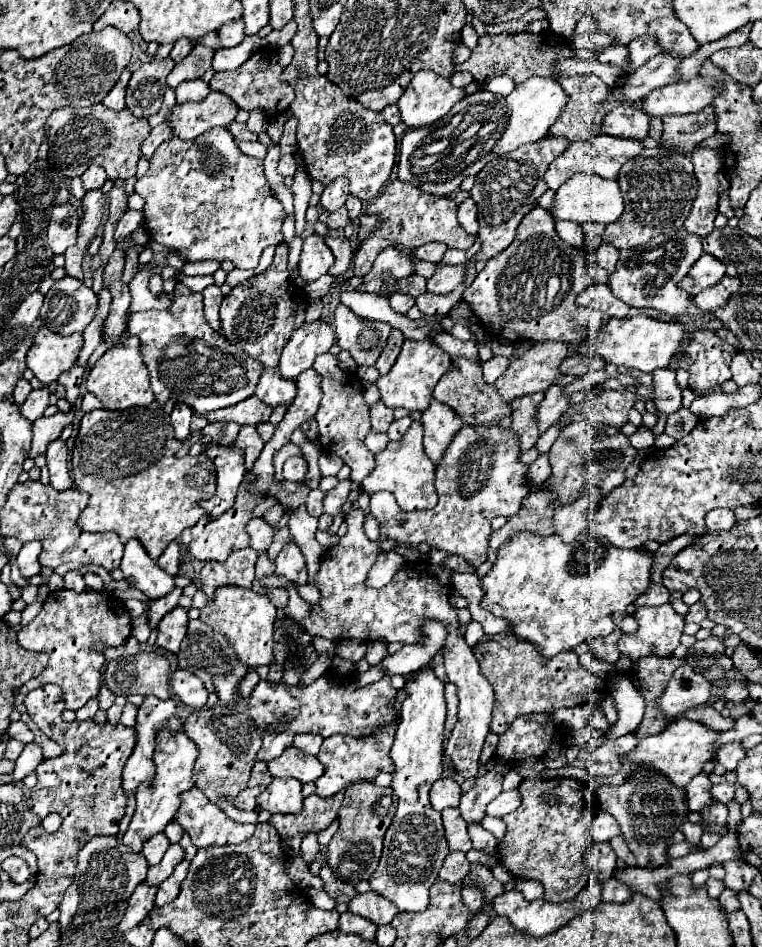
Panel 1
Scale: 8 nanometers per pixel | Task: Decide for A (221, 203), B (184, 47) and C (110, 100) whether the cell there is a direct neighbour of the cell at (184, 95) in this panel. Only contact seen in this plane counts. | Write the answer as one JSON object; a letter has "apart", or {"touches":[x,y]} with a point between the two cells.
{"A":"apart","B":"apart","C":"apart"}

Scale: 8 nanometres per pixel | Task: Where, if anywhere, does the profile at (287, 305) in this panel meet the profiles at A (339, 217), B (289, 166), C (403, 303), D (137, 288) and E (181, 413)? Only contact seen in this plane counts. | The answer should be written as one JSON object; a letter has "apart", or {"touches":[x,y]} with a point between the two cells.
{"A":"apart","B":"apart","C":"apart","D":"apart","E":"apart"}

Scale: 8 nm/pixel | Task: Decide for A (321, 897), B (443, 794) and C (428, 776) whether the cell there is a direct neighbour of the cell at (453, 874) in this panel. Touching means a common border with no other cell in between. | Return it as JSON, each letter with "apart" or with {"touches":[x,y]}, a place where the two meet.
{"A":"apart","B":"apart","C":{"touches":[442,864]}}

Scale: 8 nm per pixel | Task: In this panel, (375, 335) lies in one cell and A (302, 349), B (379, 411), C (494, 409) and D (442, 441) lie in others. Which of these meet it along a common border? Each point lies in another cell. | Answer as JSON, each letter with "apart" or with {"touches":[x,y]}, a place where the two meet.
{"A":{"touches":[334,335]},"B":"apart","C":"apart","D":"apart"}

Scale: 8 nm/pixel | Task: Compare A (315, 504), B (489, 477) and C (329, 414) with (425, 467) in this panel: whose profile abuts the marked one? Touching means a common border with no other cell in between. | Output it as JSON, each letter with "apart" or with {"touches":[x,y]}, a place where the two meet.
{"A":"apart","B":{"touches":[414,510]},"C":{"touches":[372,470]}}

